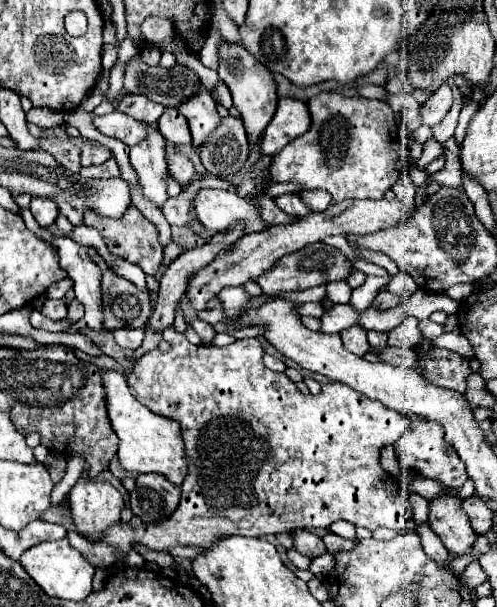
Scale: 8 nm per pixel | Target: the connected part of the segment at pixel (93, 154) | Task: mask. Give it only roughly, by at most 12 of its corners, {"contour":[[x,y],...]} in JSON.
{"contour":[[83,139],[81,165],[101,165],[113,157],[105,145]]}

